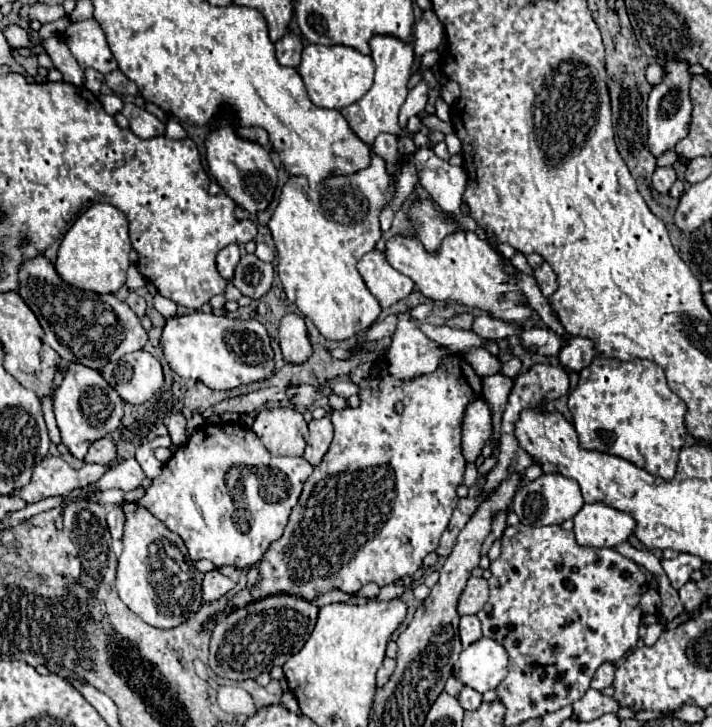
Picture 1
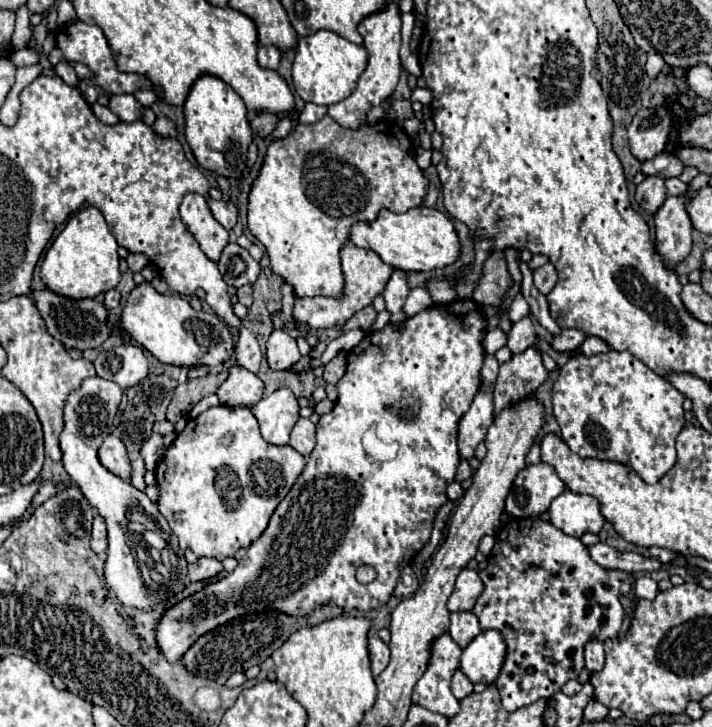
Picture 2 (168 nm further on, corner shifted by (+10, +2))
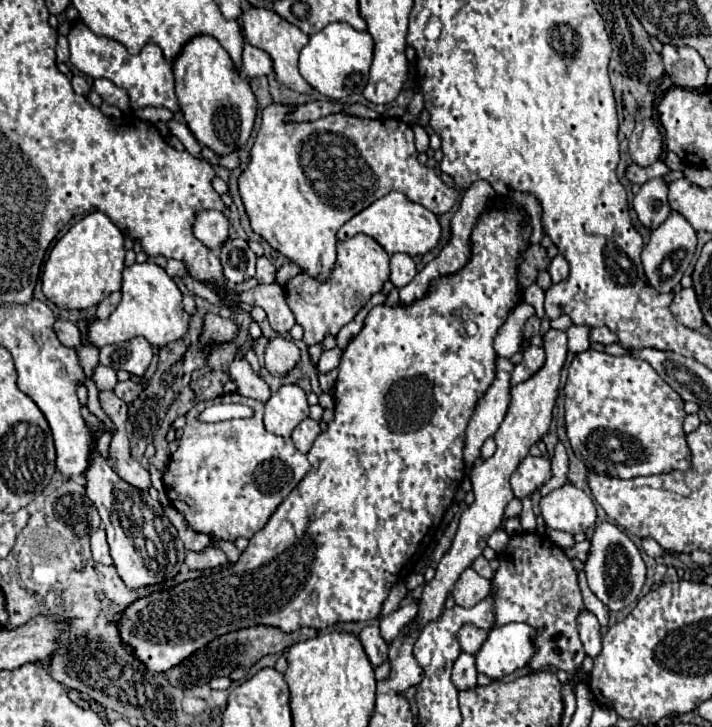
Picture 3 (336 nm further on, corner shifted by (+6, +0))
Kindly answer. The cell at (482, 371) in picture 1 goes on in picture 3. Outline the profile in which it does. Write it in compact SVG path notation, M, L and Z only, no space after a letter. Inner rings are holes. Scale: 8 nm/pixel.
M504 357L496 359L496 379L486 391L486 395L478 401L470 417L470 423L466 427L464 461L468 465L476 461L476 457L480 455L482 443L496 433L496 429L500 427L506 415L508 401L510 401L510 371L512 369L514 365L510 363L510 359L504 359Z

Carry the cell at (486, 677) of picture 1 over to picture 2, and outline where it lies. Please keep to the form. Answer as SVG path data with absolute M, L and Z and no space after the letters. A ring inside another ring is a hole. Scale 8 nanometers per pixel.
M496 629L482 631L462 651L460 671L472 683L490 685L496 681L504 665L504 653L506 653L506 645L504 645L504 637L500 637L500 631Z

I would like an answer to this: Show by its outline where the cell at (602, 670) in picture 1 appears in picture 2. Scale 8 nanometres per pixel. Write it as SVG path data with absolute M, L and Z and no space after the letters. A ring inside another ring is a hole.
M592 637L592 641L588 641L588 645L584 647L584 659L586 659L586 669L590 673L600 671L604 667L604 645L602 645L602 641L596 641L596 637Z

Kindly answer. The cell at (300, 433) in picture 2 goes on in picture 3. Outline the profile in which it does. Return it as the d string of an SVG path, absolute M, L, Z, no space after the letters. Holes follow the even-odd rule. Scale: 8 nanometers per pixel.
M304 419L304 421L294 429L292 441L294 441L294 445L298 447L298 451L308 453L318 435L320 435L320 425L318 425L318 421L314 421L314 419Z

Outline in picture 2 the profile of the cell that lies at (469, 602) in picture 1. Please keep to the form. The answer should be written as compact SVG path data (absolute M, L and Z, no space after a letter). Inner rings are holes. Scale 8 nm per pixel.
M462 569L456 577L454 591L448 599L448 609L450 611L468 611L468 609L472 609L482 591L484 591L484 583L480 581L478 571Z

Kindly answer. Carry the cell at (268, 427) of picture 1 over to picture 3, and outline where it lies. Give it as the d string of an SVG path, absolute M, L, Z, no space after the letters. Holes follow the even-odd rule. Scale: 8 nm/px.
M282 385L266 403L264 427L280 437L290 437L294 427L308 417L308 401L298 385Z

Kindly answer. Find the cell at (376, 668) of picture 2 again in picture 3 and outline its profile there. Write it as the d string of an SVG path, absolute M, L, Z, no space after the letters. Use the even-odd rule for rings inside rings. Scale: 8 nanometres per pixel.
M374 625L364 627L358 637L360 637L362 645L364 645L364 651L366 651L370 663L374 667L380 667L388 659L388 643L382 639L380 629L374 627Z

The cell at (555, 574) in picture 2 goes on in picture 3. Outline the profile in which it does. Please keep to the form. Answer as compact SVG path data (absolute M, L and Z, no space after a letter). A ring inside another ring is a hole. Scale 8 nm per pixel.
M536 531L512 535L506 549L498 553L498 561L500 565L492 577L494 625L500 627L516 621L536 629L536 653L528 663L532 673L566 671L576 675L586 655L578 635L578 615L584 611L584 601L572 561L548 535Z

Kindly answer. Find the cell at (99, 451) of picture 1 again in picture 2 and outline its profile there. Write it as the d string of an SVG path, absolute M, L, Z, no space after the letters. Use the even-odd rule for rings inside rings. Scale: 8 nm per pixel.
M106 437L100 451L98 451L100 463L114 475L122 477L122 479L130 479L132 475L132 467L130 467L130 459L126 453L126 445L122 443L122 439L118 437Z

